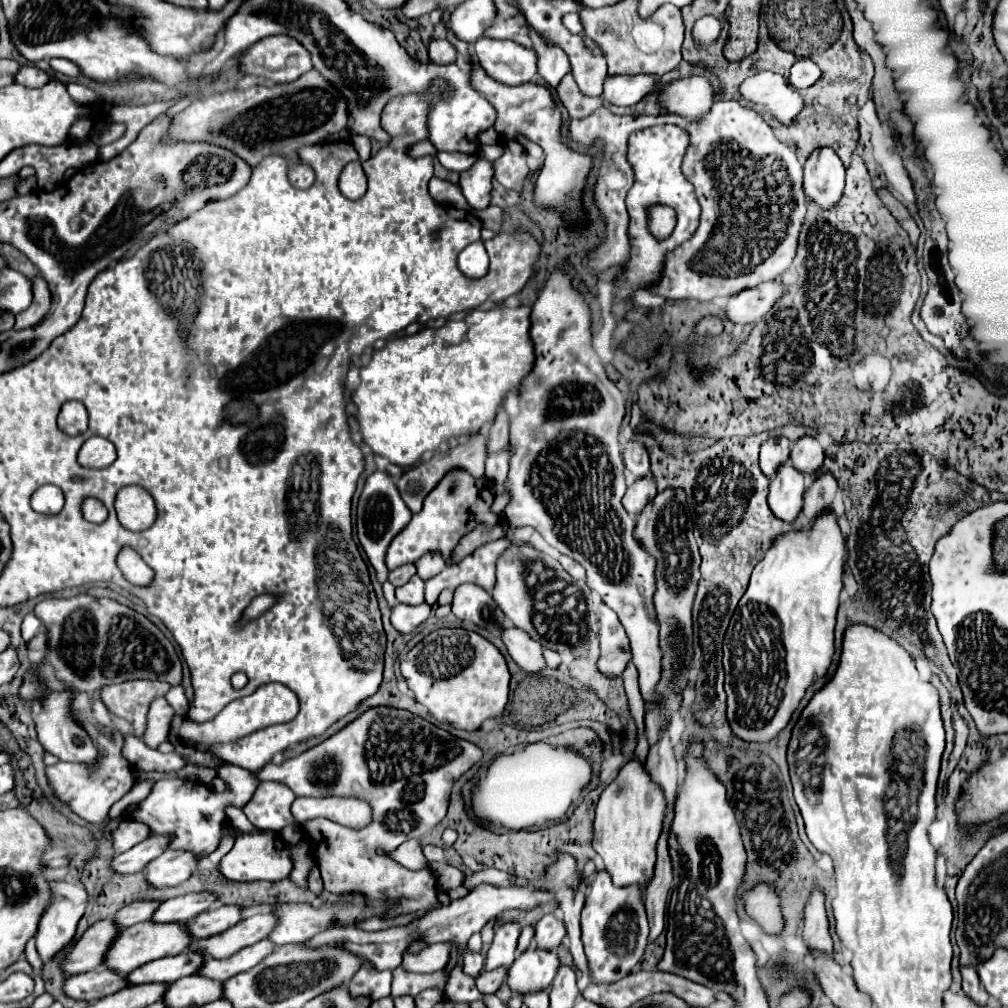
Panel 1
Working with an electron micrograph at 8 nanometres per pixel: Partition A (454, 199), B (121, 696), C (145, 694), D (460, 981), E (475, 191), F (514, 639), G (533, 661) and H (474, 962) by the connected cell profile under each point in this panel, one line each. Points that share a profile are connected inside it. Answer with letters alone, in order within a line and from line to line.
A
B C
D
E
F G
H

